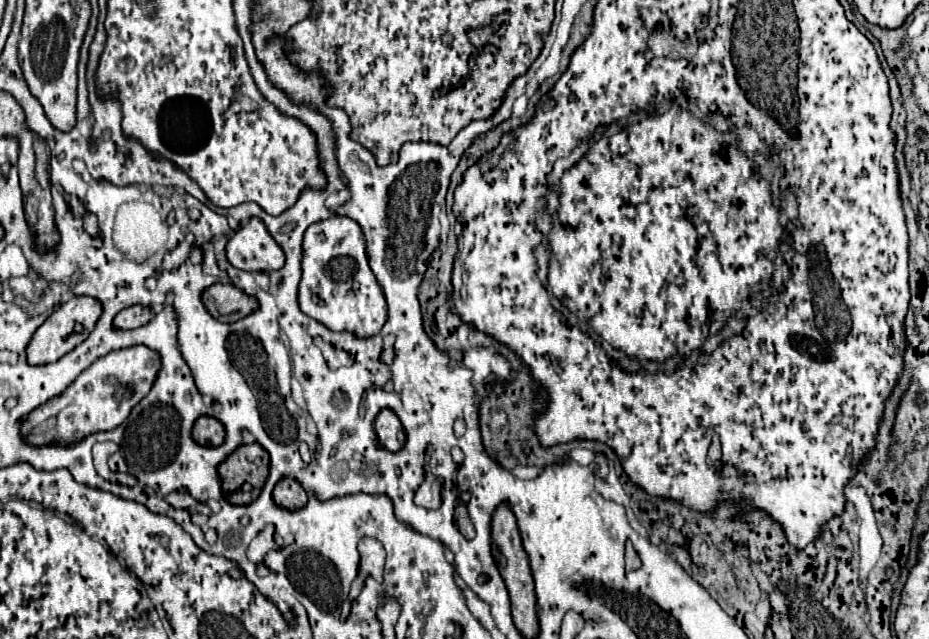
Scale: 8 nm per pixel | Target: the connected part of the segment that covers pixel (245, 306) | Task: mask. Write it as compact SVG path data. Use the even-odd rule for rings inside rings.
M213 284L201 296L209 314L221 322L237 322L257 310L253 296L247 296L233 284Z

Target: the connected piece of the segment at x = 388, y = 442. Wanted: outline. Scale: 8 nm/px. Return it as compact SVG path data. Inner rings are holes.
M385 408L377 414L375 418L375 436L377 436L377 444L389 452L399 452L405 444L405 432L401 426L401 420L395 416L393 410Z

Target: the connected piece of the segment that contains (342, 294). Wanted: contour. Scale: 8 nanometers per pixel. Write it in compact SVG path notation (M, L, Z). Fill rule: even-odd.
M331 216L311 224L303 234L303 278L299 282L299 308L329 330L347 330L355 336L377 334L387 320L387 304L365 252L359 224L347 216Z

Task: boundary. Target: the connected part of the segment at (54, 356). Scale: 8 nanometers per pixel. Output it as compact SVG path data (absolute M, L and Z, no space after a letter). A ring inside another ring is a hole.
M73 296L67 302L63 302L61 306L55 308L55 312L37 328L37 332L33 334L31 342L27 344L27 362L31 366L41 366L41 364L51 364L55 360L59 360L61 356L65 356L67 352L71 352L77 344L81 344L85 340L85 336L93 330L93 324L99 320L101 316L101 304L95 298L89 296ZM75 324L83 326L83 332L75 332Z

